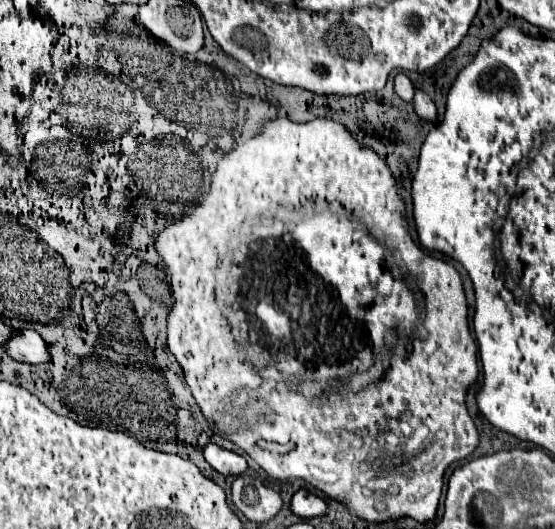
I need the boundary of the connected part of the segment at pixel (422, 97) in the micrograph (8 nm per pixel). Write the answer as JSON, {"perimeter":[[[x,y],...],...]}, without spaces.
{"perimeter":[[[418,89],[416,95],[414,95],[414,99],[412,99],[412,105],[414,105],[414,111],[416,111],[416,115],[418,115],[420,119],[432,121],[432,119],[436,117],[436,105],[434,105],[434,101],[430,99],[428,93],[424,93],[424,91]]]}

